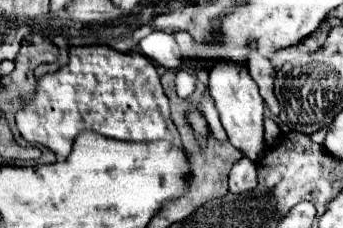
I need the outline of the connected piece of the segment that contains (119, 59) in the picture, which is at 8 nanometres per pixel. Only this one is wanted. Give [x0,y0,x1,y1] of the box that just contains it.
[17,44,183,161]

